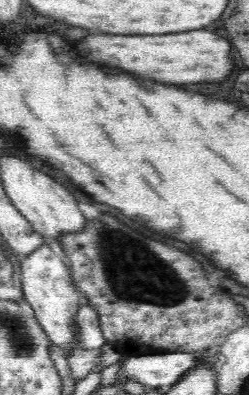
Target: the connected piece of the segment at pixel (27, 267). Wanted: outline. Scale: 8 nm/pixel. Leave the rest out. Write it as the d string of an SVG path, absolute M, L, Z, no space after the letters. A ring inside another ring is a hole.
M41 244L39 248L35 248L35 252L22 258L18 269L22 272L23 300L32 306L35 320L43 327L52 344L56 344L64 352L64 356L69 358L71 352L78 350L75 345L75 336L77 336L75 322L77 322L76 316L81 305L80 292L75 289L69 267L65 266L49 246Z

